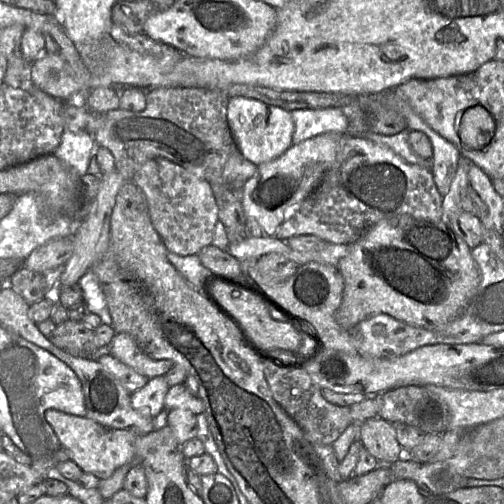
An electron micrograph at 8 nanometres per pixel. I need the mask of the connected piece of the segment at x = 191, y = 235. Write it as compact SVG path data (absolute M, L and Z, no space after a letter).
M162 157L145 162L132 181L145 195L151 223L168 252L187 256L211 245L219 209L209 182Z

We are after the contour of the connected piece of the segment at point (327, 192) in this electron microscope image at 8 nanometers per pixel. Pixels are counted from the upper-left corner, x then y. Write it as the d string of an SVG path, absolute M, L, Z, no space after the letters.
M344 134L338 143L334 165L318 187L279 225L275 236L286 241L297 235L313 235L331 244L350 245L377 222L394 216L409 215L418 220L439 221L443 213L442 201L443 196L430 169L408 163L386 146Z

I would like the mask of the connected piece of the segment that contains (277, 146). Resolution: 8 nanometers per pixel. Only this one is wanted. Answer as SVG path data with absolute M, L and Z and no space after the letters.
M242 96L231 97L227 105L227 121L239 151L257 166L281 156L292 146L293 118L291 112L280 107Z

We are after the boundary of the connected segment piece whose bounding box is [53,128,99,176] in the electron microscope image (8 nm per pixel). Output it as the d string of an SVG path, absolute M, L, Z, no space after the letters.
M65 128L60 145L53 155L73 168L79 176L87 174L91 157L98 151L92 134L74 132Z

